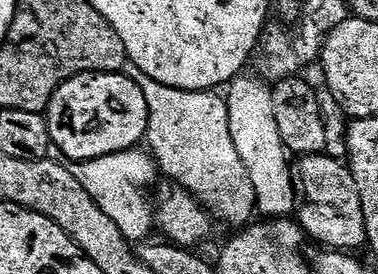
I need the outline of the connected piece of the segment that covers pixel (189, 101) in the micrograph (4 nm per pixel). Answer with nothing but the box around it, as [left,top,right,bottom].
[124,63,259,225]

